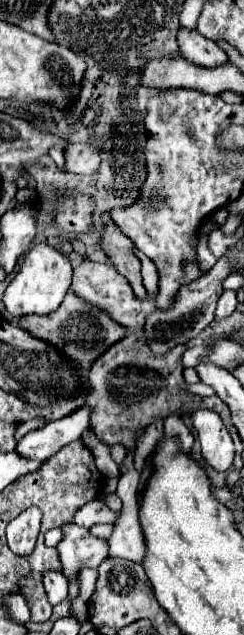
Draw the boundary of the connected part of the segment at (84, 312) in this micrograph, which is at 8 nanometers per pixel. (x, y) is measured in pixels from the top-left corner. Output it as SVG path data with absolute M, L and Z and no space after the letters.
M67 292L65 300L61 302L61 306L55 312L51 312L47 316L23 316L19 320L19 326L29 330L33 336L39 336L39 338L55 344L65 356L75 360L75 364L81 366L83 380L87 378L89 366L93 364L93 360L97 356L101 356L105 352L105 348L109 348L111 344L115 344L117 340L121 340L127 334L127 330L123 326L119 326L117 322L113 322L105 312L79 300L73 292Z

